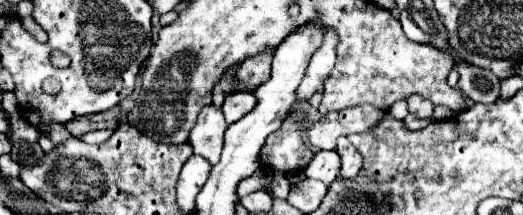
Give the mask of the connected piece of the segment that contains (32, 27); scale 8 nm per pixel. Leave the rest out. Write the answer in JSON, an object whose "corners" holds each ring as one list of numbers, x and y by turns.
{"corners":[[19,17,19,21,21,21,21,25,25,27,25,31,29,31,39,43,47,43,47,33,35,23,33,17]]}

